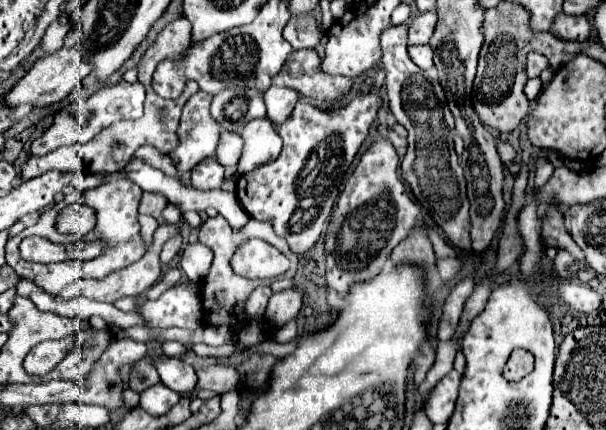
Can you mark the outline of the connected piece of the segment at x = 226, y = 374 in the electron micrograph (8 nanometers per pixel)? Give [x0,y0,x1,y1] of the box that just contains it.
[196,366,240,394]

